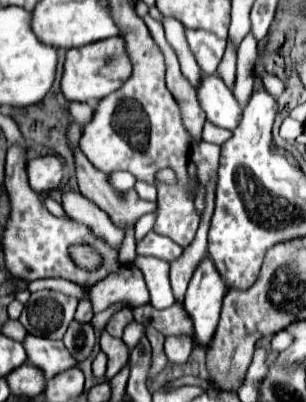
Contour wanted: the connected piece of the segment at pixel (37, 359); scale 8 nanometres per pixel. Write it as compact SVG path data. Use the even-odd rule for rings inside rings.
M27 334L27 338L23 340L23 346L27 350L27 360L37 368L43 368L47 380L75 366L75 356L67 352L61 340L47 340L47 338L37 338Z

